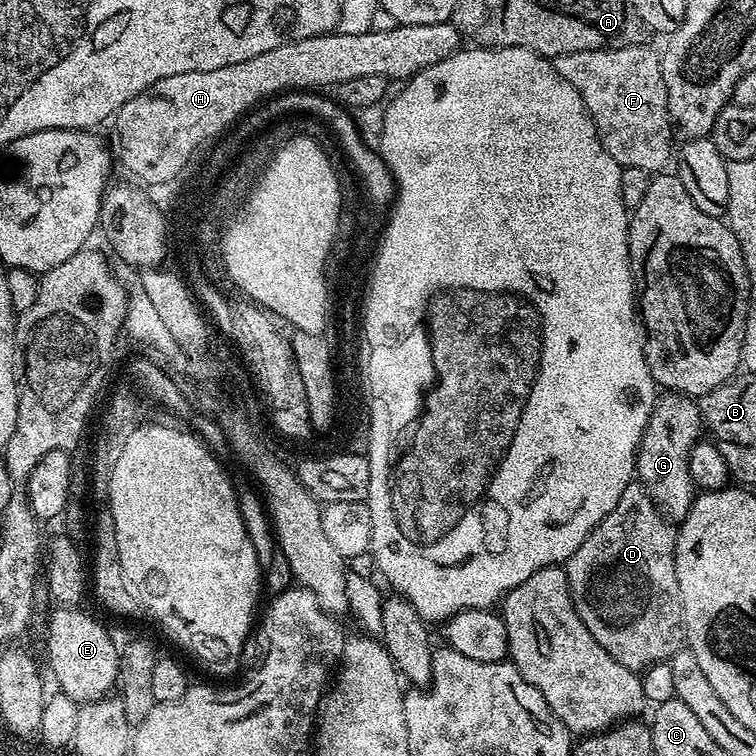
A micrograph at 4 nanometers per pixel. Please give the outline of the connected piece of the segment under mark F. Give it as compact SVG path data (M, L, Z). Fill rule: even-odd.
M639 43L631 44L628 48L603 48L602 50L582 50L574 54L562 54L555 57L554 67L556 73L566 78L566 82L570 82L574 90L578 90L608 153L623 167L641 168L656 174L663 169L660 167L667 162L668 155L671 152L673 155L674 132L668 118L668 95L666 82L662 82L660 56L644 47L643 43Z

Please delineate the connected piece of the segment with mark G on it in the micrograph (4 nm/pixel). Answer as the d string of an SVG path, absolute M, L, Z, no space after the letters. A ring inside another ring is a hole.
M680 394L668 396L655 405L653 414L648 419L646 430L636 449L635 479L644 485L656 507L673 522L685 520L698 489L693 483L688 469L688 459L692 448L701 439L702 421L700 409L691 399Z

